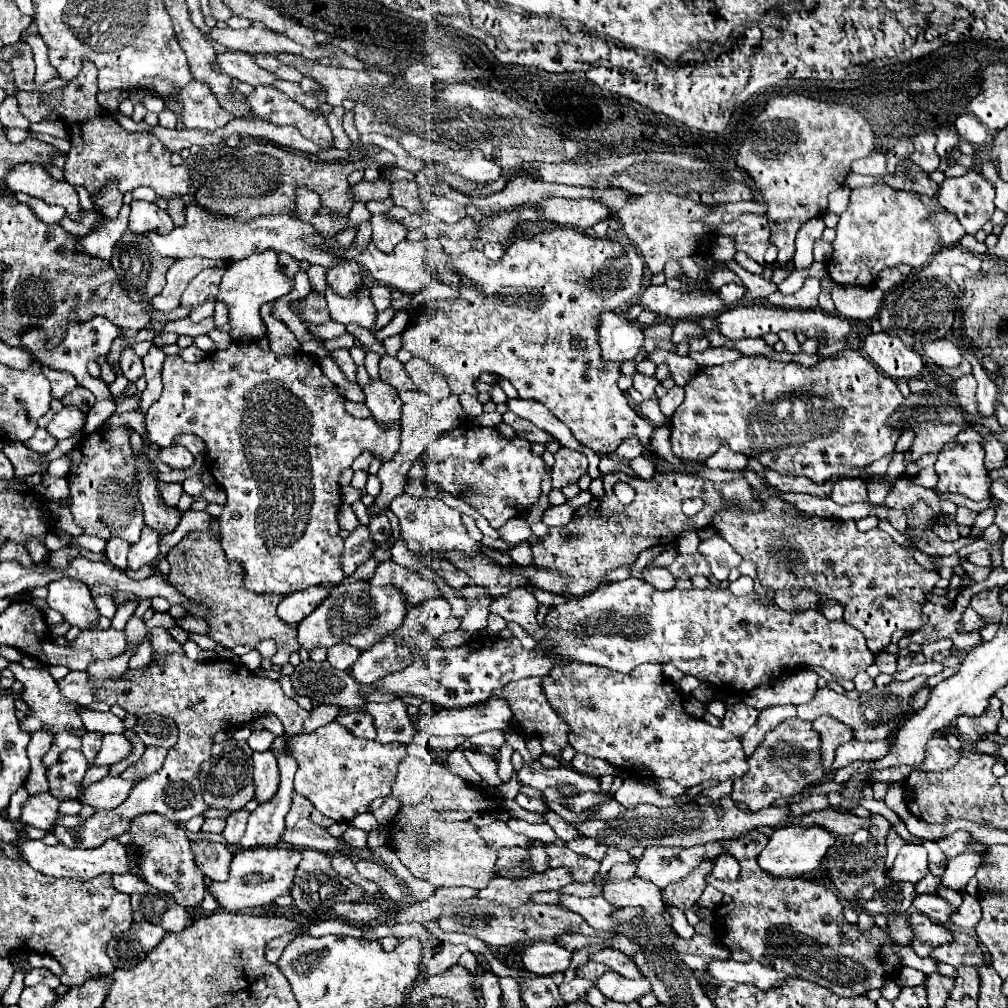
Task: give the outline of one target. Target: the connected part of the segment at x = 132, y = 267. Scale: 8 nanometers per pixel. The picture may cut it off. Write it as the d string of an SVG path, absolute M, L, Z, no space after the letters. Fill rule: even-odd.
M129 230L117 242L117 250L111 258L111 266L115 268L123 290L135 302L151 302L151 298L165 288L165 274L171 268L171 264L173 264L173 258L159 256L143 234L133 234Z

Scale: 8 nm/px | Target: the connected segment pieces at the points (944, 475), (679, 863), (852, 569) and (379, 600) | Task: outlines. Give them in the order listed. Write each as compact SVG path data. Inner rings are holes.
M949 442L935 462L939 476L935 492L957 492L971 500L987 500L991 488L989 470L983 464L985 450L979 442L959 446Z
M709 842L693 848L651 846L637 862L637 870L655 886L665 888L669 882L681 880L683 876L693 872L701 860L715 860L715 856L719 856L721 852L723 848L719 842Z
M757 492L757 494L759 498L765 500L765 508L759 514L739 514L735 510L723 510L715 516L713 526L719 528L721 536L745 560L751 560L757 564L757 576L765 586L773 590L789 588L793 596L797 594L797 590L809 588L821 598L839 600L845 606L845 622L857 628L865 636L867 648L873 654L885 650L895 630L921 628L921 602L925 600L923 594L931 592L933 586L937 584L939 580L937 572L919 566L907 548L899 546L889 534L885 534L879 528L873 528L869 532L859 532L853 520L835 520L835 518L819 518L819 516L799 518L795 506L785 504L783 500L767 492Z
M367 580L339 584L307 618L299 622L297 638L305 650L313 650L317 646L331 648L341 642L365 650L395 632L395 628L401 626L407 608L409 606L405 606L397 588L367 588Z

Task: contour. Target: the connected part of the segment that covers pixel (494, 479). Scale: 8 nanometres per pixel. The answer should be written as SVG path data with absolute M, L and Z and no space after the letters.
M473 422L445 432L419 460L425 463L426 479L431 484L477 508L493 528L501 528L509 518L519 516L525 508L539 502L543 476L547 474L545 460L533 454L531 442L519 436L507 438L497 426L477 426Z

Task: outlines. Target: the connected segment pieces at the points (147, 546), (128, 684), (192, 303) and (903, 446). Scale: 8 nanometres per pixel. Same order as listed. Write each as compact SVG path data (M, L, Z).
M145 526L141 530L141 540L129 550L129 568L139 570L145 564L151 564L159 554L159 534L153 528Z
M163 628L153 630L151 644L155 648L155 656L165 652L163 664L151 662L149 672L135 680L121 680L121 678L109 680L95 692L95 696L91 696L93 684L87 680L87 672L69 672L65 678L57 680L61 692L69 696L69 700L81 706L89 706L95 698L107 702L109 706L119 704L129 714L135 716L143 712L159 712L171 716L179 728L179 742L169 750L163 766L155 774L137 782L129 798L123 804L119 804L119 808L113 808L113 812L95 812L79 828L57 826L53 830L59 844L67 848L97 848L105 840L127 832L129 822L143 812L157 812L181 824L191 820L193 816L203 816L209 808L205 808L205 800L201 798L199 772L201 772L201 764L211 756L211 746L213 746L211 738L219 730L231 730L263 714L275 714L283 722L285 734L297 736L301 734L305 720L309 718L307 710L297 706L293 698L285 696L277 680L259 678L255 672L249 672L243 664L239 664L239 672L237 672L237 666L227 660L195 662L185 656L183 646L175 642Z
M203 270L197 278L191 280L191 284L187 286L187 290L183 292L181 306L187 306L187 308L193 310L201 302L205 302L207 298L215 298L223 274L225 272L221 272L221 270Z
M908 430L904 432L899 437L899 440L896 443L895 450L893 451L893 453L895 452L905 453L913 443L914 438L915 438L915 434L912 430Z

